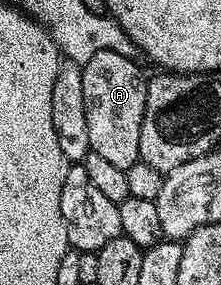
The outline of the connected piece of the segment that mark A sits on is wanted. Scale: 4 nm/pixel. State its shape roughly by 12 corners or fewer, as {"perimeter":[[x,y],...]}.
{"perimeter":[[95,53],[81,68],[89,149],[140,160],[147,75]]}

